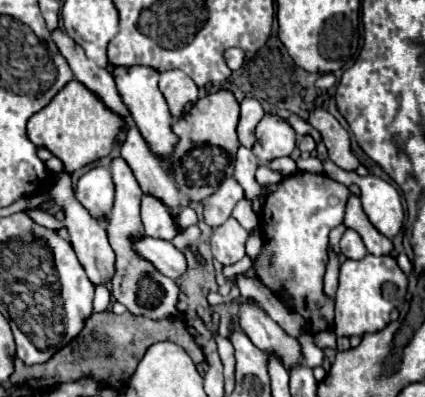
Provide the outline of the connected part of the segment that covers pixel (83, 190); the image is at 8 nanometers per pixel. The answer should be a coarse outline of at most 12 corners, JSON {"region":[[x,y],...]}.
{"region":[[106,167],[76,183],[76,199],[102,219],[112,209],[114,183]]}

